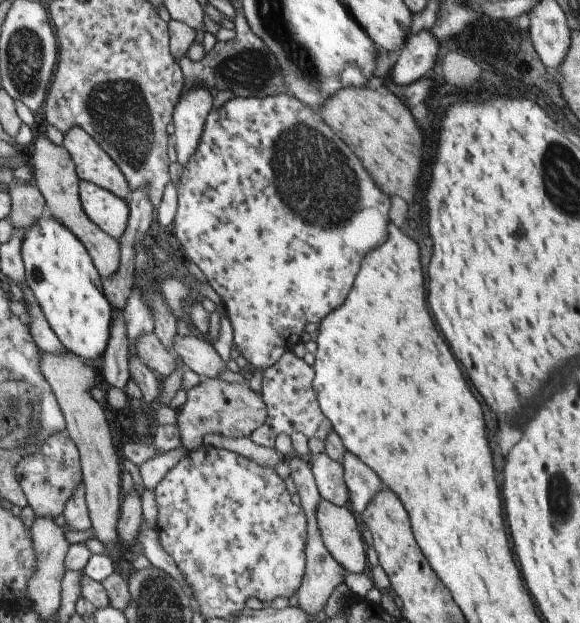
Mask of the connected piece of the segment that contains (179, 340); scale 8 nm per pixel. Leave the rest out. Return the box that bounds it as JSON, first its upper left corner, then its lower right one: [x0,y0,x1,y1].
[172,335,226,378]

